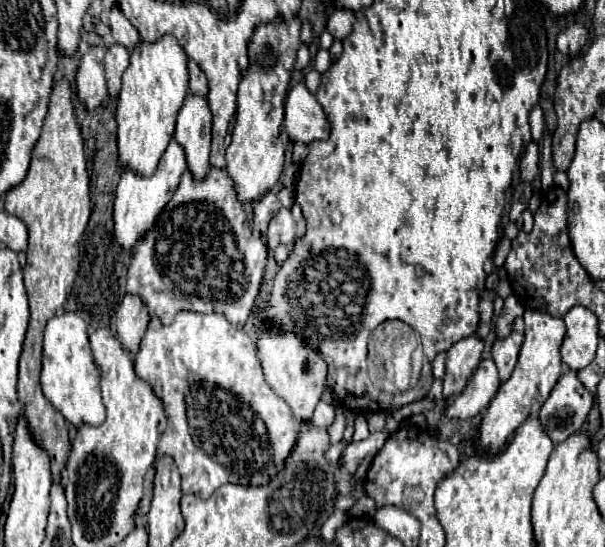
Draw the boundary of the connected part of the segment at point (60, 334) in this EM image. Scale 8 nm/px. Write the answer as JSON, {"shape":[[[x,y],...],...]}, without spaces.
{"shape":[[[77,313],[55,315],[45,327],[41,389],[47,401],[75,427],[85,423],[101,425],[105,421],[105,407],[99,387],[99,367],[95,365],[89,349],[87,323]]]}

